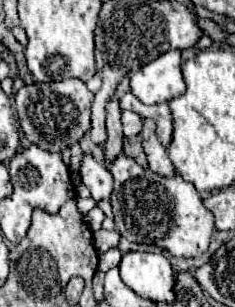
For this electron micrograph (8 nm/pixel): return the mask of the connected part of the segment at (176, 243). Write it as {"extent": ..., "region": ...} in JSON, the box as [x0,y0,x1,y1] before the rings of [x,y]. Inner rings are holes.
{"extent":[106,154,214,258],"region":[[[120,154],[114,162],[108,162],[106,168],[112,172],[116,182],[110,198],[114,224],[126,240],[156,244],[176,258],[196,258],[208,250],[214,232],[214,216],[204,208],[194,184],[182,180],[178,174],[162,178],[152,170],[138,166],[134,158],[126,158],[124,154]]]}

